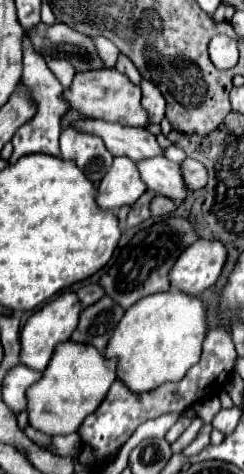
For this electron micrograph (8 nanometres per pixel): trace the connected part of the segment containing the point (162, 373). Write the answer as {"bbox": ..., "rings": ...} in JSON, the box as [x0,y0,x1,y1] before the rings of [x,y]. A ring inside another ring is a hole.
{"bbox":[104,290,206,392],"rings":[[[168,290],[162,294],[146,296],[138,304],[130,306],[110,344],[104,350],[104,358],[118,358],[118,380],[122,380],[130,392],[150,392],[164,382],[178,382],[188,368],[200,360],[202,342],[206,338],[206,308],[184,292]]]}

